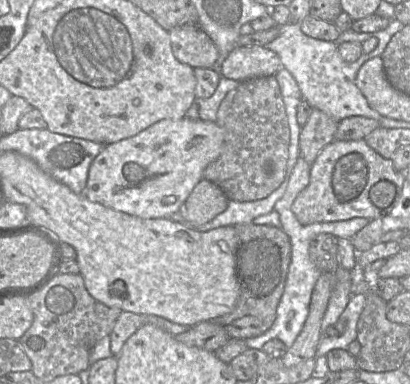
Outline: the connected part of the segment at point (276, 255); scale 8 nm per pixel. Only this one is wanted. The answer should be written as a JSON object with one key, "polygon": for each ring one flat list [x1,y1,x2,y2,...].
{"polygon":[[254,223,234,225,237,234,235,276,240,294,233,310,217,318,230,338,249,339,267,331,274,323,291,261,291,242,278,227]]}

